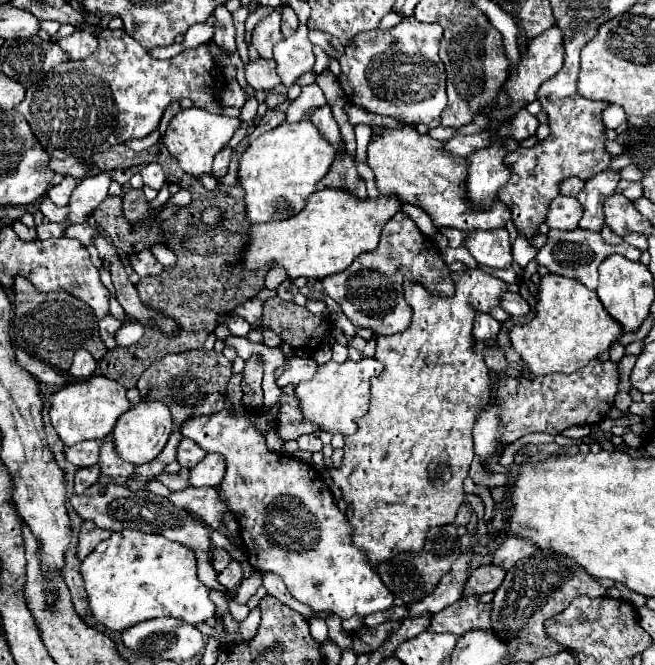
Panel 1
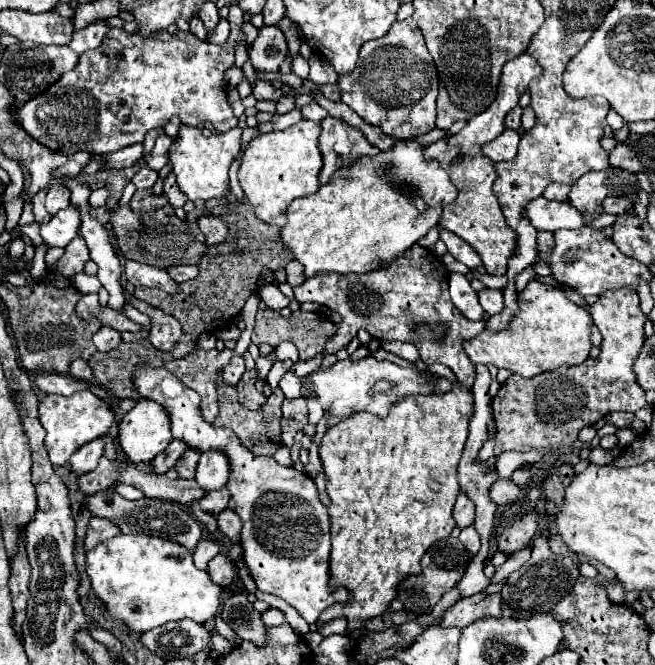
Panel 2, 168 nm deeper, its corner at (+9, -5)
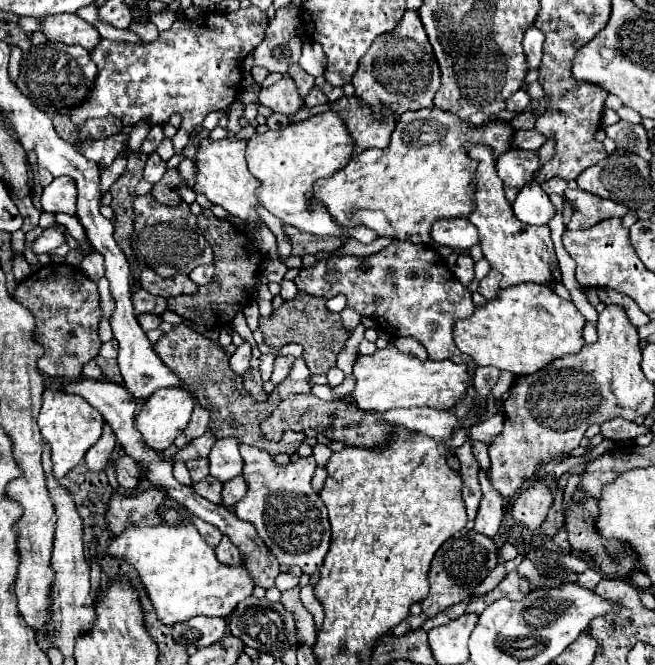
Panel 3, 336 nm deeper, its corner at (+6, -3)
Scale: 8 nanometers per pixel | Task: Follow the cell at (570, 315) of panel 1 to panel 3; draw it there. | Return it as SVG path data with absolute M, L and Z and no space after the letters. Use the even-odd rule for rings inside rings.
M521 283L501 289L495 301L487 301L483 309L467 319L455 321L453 335L461 353L471 355L481 365L493 365L513 375L529 375L563 355L575 355L585 345L585 317L571 301L561 299L541 283Z

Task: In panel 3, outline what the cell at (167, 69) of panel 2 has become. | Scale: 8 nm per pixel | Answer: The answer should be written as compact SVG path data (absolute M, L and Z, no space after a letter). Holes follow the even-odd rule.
M247 7L229 15L214 11L196 19L177 21L171 29L159 33L159 37L151 43L101 39L95 51L91 51L91 61L97 65L95 87L91 87L79 105L73 105L61 113L83 113L83 121L91 117L115 115L125 127L135 127L139 121L147 121L149 127L165 125L171 115L179 113L183 117L183 133L191 135L193 129L203 123L207 113L221 111L233 103L235 91L241 83L241 63L265 39L263 33L267 23L269 19L265 13L261 13L257 7Z

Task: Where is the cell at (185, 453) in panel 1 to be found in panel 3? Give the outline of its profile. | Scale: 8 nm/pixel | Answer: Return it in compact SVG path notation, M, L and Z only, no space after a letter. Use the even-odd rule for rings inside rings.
M193 459L187 463L187 469L189 469L193 481L201 481L209 475L209 461L207 459Z

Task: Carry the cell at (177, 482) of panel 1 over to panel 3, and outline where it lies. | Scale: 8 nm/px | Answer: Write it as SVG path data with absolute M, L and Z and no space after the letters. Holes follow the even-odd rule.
M207 477L203 481L197 481L193 483L193 489L203 495L205 499L213 501L213 503L219 503L221 501L221 489L223 489L223 483L219 483L215 477Z

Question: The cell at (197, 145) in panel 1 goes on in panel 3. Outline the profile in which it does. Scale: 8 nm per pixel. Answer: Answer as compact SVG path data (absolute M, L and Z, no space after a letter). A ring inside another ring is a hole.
M201 139L197 155L195 155L195 193L203 193L211 203L221 205L227 213L241 217L243 221L259 221L255 207L257 207L257 197L255 191L259 183L247 169L245 161L245 139L223 139L223 141L211 141L211 139Z

